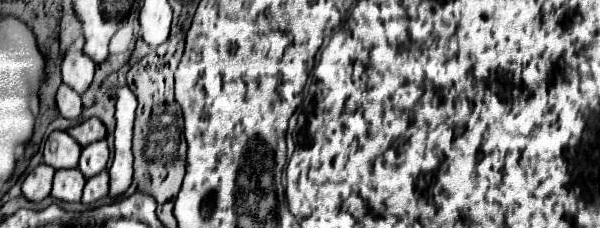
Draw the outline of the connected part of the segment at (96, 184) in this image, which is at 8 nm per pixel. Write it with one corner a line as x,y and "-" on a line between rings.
102,171
102,173
98,173
96,177
86,179
84,197
82,197
82,203
84,203
84,205
96,203
96,201
104,199
106,195
108,195
108,171

